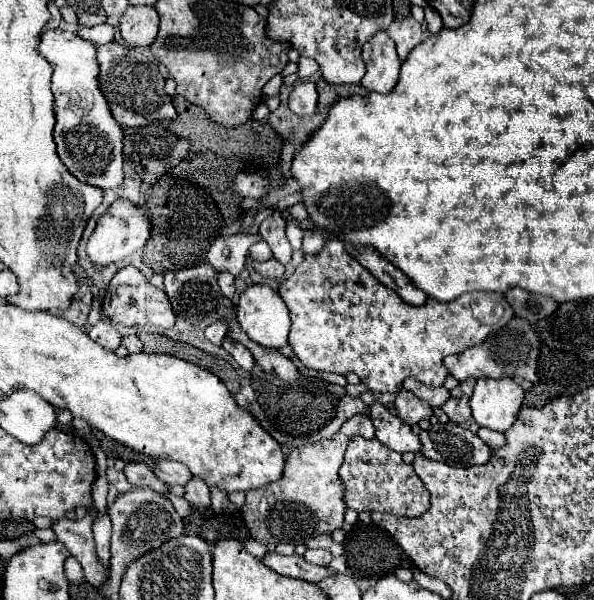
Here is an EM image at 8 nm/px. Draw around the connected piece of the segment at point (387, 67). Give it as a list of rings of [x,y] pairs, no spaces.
[[[377,32],[365,46],[363,46],[363,62],[367,66],[367,72],[361,80],[361,84],[369,92],[391,92],[397,84],[401,60],[395,50],[395,42],[389,38],[389,34]]]

